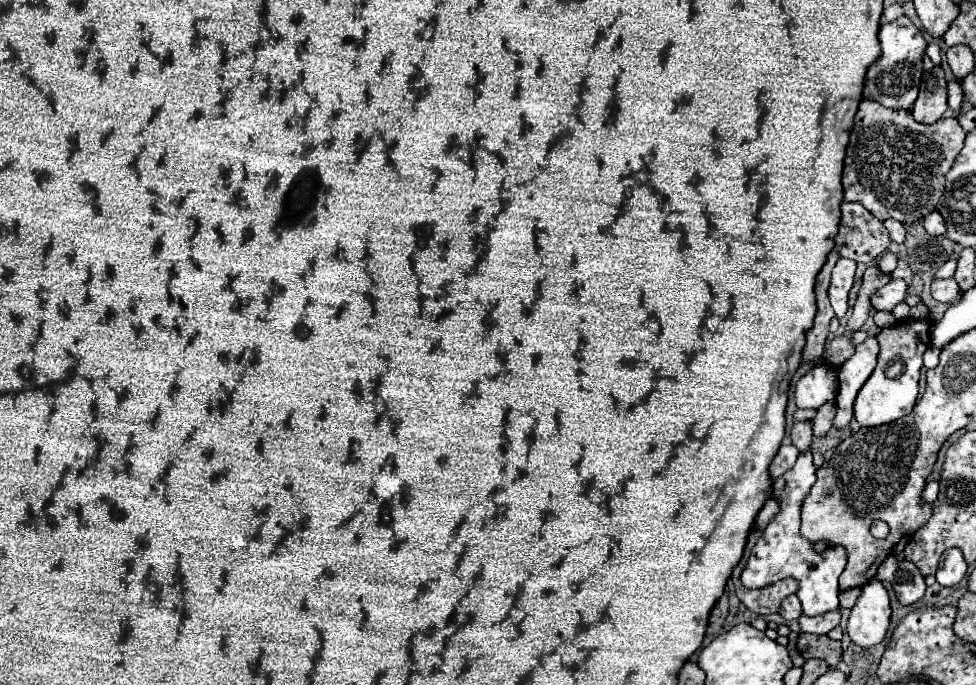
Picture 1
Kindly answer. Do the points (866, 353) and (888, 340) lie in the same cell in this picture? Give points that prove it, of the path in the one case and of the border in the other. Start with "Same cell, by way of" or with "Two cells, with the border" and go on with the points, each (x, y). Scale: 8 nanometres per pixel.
Two cells, with the border (854, 418), (853, 408), (857, 394), (861, 391), (863, 384), (869, 379), (869, 376), (874, 372), (878, 362), (880, 346), (876, 336)

